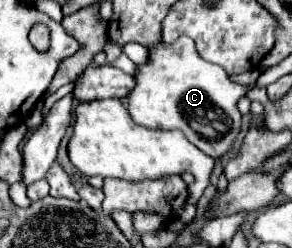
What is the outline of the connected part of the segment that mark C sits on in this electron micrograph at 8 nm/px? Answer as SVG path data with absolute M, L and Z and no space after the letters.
M189 37L167 45L159 41L149 49L149 61L137 65L135 89L127 95L125 107L137 125L149 129L181 129L183 135L209 157L221 157L229 151L241 129L237 99L245 89L233 83L219 65L203 61Z

